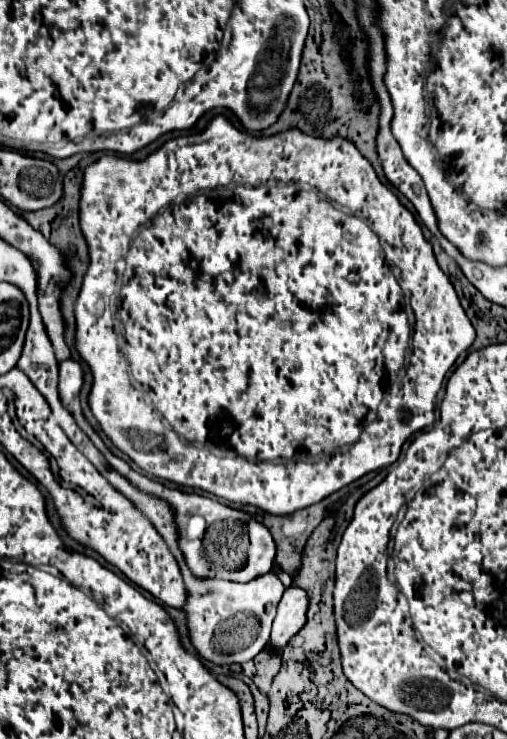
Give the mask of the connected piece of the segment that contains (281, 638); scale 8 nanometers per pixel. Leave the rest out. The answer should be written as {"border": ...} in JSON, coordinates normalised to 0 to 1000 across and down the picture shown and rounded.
{"border":[[[570,793],[550,815],[546,834],[538,839],[535,871],[538,877],[558,877],[566,869],[602,847],[606,842],[609,806],[590,793]]]}

